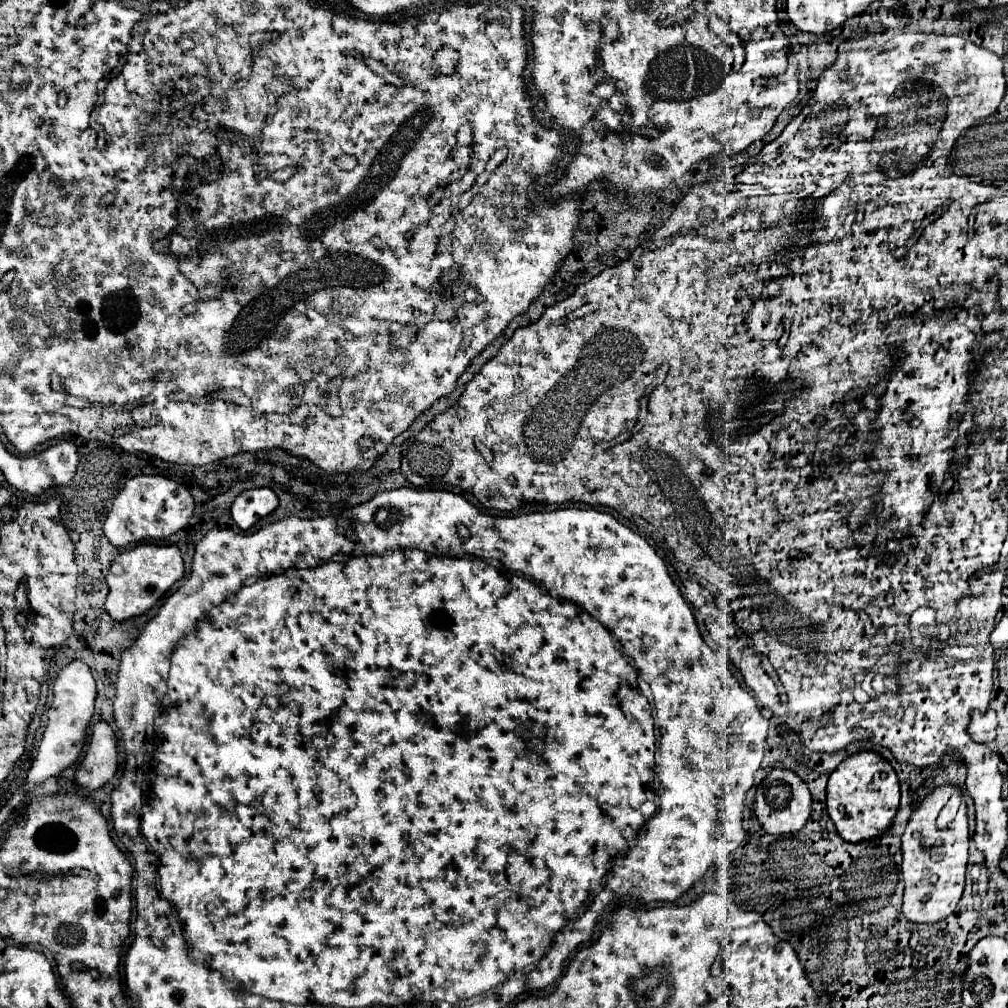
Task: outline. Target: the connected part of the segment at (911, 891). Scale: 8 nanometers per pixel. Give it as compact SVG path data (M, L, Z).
M941 785L933 789L923 803L913 811L907 829L903 833L903 913L913 923L937 923L949 917L957 901L961 899L965 887L965 869L967 869L967 849L969 849L969 829L967 829L967 805L961 801L959 811L953 821L939 825L937 817L941 809L953 795L963 795L959 785Z

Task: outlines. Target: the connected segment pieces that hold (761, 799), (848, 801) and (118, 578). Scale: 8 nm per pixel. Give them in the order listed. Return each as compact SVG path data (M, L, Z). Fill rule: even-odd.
M771 769L755 791L755 815L769 835L799 831L811 815L811 793L803 779L789 769Z
M875 751L853 753L829 777L827 809L845 841L859 843L885 833L899 809L899 781L893 767Z
M139 545L131 551L125 551L117 557L117 563L123 567L121 575L107 573L109 595L105 601L105 611L115 621L125 621L137 615L143 615L151 609L181 577L183 577L183 559L175 545Z

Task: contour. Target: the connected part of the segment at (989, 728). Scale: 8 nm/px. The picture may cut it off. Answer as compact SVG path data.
M989 709L985 713L973 711L971 723L969 723L969 733L977 743L995 741L995 729L997 729L997 717L995 717L993 709Z

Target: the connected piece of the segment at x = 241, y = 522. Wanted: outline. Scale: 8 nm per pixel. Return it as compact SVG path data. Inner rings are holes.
M259 487L259 489L249 489L243 491L231 505L231 517L241 529L253 527L259 519L267 517L273 513L279 505L277 495L269 487Z

